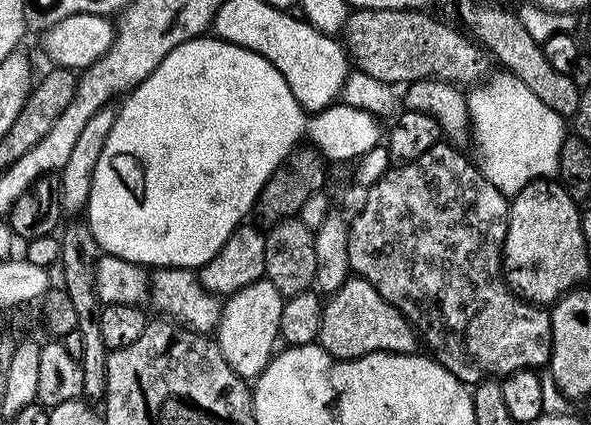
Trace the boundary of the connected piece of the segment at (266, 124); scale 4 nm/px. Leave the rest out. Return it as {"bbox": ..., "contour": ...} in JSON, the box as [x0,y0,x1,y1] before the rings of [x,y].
{"bbox":[85,36,381,268],"contour":[[[200,36],[189,40],[185,44],[181,44],[177,48],[173,48],[169,52],[169,56],[165,56],[165,60],[161,60],[161,64],[157,64],[157,68],[153,71],[149,77],[147,77],[141,85],[136,86],[134,90],[130,91],[122,99],[123,107],[118,107],[117,113],[115,115],[115,123],[113,124],[113,132],[109,132],[109,140],[105,140],[105,148],[101,151],[101,160],[97,160],[97,168],[93,172],[93,184],[91,185],[91,191],[89,192],[89,200],[87,201],[87,208],[85,211],[85,221],[91,226],[91,231],[93,236],[97,236],[97,244],[99,245],[100,251],[103,254],[112,254],[118,258],[124,258],[130,262],[137,262],[141,266],[148,268],[160,268],[160,267],[190,267],[198,268],[206,264],[209,260],[213,260],[213,256],[217,256],[217,252],[221,248],[221,244],[225,244],[225,240],[229,240],[229,236],[237,229],[239,226],[244,225],[247,213],[254,211],[256,209],[257,203],[259,201],[259,193],[261,188],[269,180],[269,176],[273,176],[273,172],[287,157],[291,154],[291,151],[296,149],[304,141],[303,133],[308,130],[311,133],[311,138],[309,138],[310,145],[314,146],[324,158],[330,160],[332,163],[335,162],[347,162],[350,158],[352,160],[359,160],[364,154],[370,152],[375,146],[380,145],[381,142],[381,130],[379,134],[379,125],[381,125],[380,119],[374,114],[370,114],[368,110],[358,110],[352,106],[345,106],[342,104],[332,104],[328,108],[320,110],[318,112],[312,113],[309,117],[308,111],[305,110],[301,103],[295,98],[293,92],[290,91],[289,84],[285,80],[285,76],[281,74],[274,67],[269,60],[261,57],[257,52],[253,50],[246,50],[246,48],[241,46],[235,46],[231,42],[226,42],[222,38],[216,36]]]}

